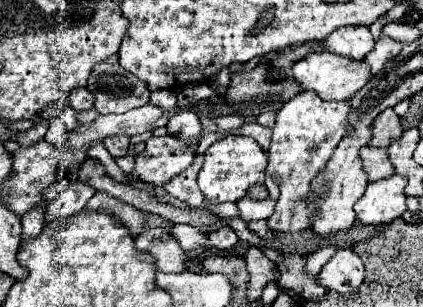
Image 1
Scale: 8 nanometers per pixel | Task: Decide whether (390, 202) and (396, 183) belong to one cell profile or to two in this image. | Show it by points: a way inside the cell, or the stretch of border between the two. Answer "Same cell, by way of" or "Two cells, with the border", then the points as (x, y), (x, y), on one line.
Same cell, by way of (390, 199)

